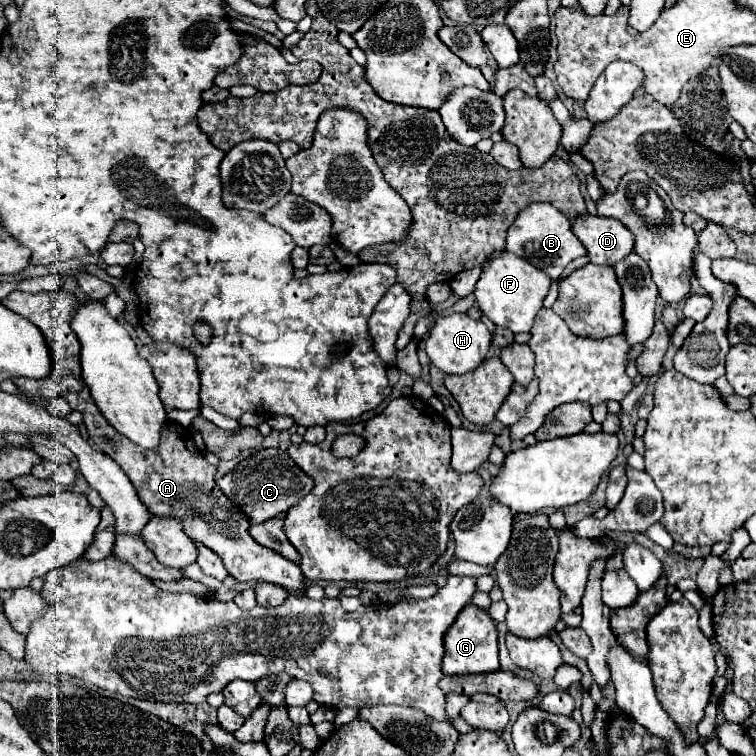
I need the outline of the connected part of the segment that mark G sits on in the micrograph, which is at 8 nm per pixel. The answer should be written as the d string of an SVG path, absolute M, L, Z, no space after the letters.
M467 604L451 628L447 630L445 638L445 654L443 654L443 674L489 674L491 670L499 668L499 656L497 656L497 626L493 618L473 606Z

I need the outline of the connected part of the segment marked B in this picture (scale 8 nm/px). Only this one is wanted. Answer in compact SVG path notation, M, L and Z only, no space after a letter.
M535 202L533 206L525 208L519 212L517 220L513 222L513 226L507 232L507 246L505 250L529 260L533 266L541 268L543 272L547 272L551 276L551 280L555 282L563 268L575 260L585 256L583 244L579 242L579 238L575 238L573 230L571 230L571 222L551 204L543 204L543 202Z

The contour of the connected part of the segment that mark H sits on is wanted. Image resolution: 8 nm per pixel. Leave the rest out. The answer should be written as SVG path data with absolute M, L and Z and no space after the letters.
M455 312L451 316L439 318L425 338L427 356L445 374L465 374L475 370L485 360L489 346L491 346L491 332L487 330L487 326L481 320L473 320L465 312Z

